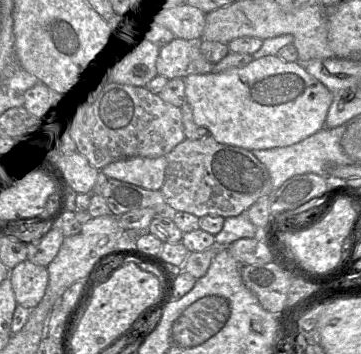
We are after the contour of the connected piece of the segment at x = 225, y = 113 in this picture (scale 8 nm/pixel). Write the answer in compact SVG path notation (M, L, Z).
M278 56L253 60L243 68L177 78L185 82L185 102L191 106L195 123L206 128L217 142L249 151L285 147L304 140L325 127L332 104L331 92L311 76L303 64L288 63Z

